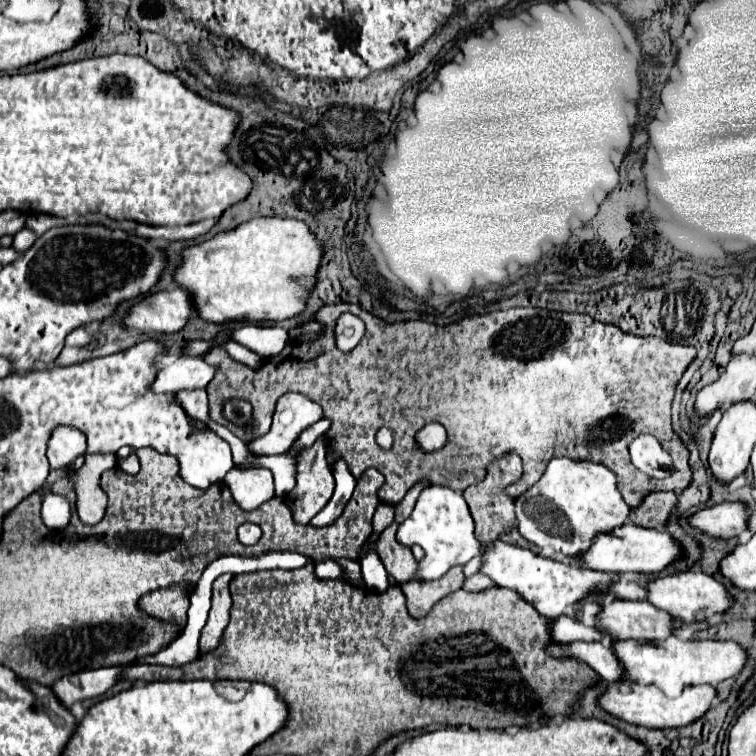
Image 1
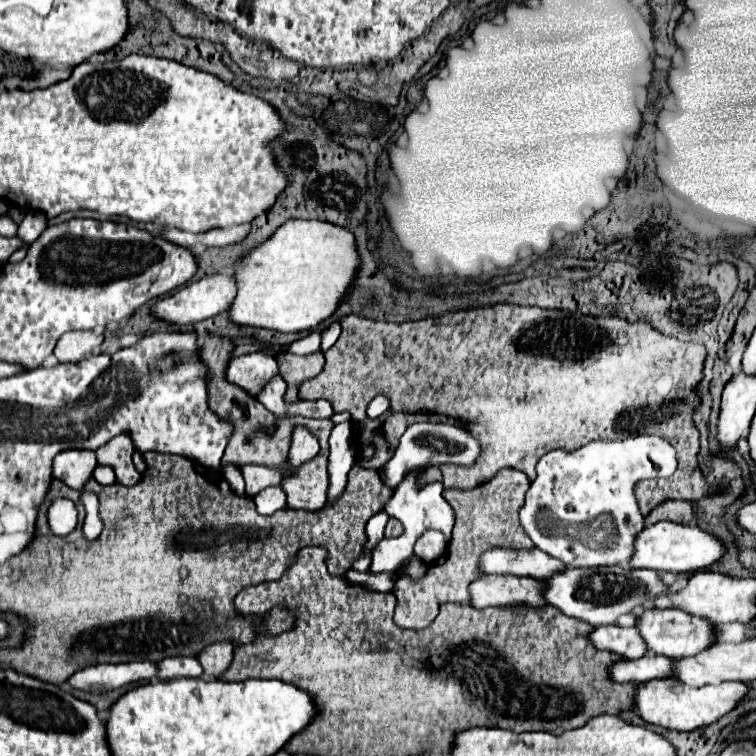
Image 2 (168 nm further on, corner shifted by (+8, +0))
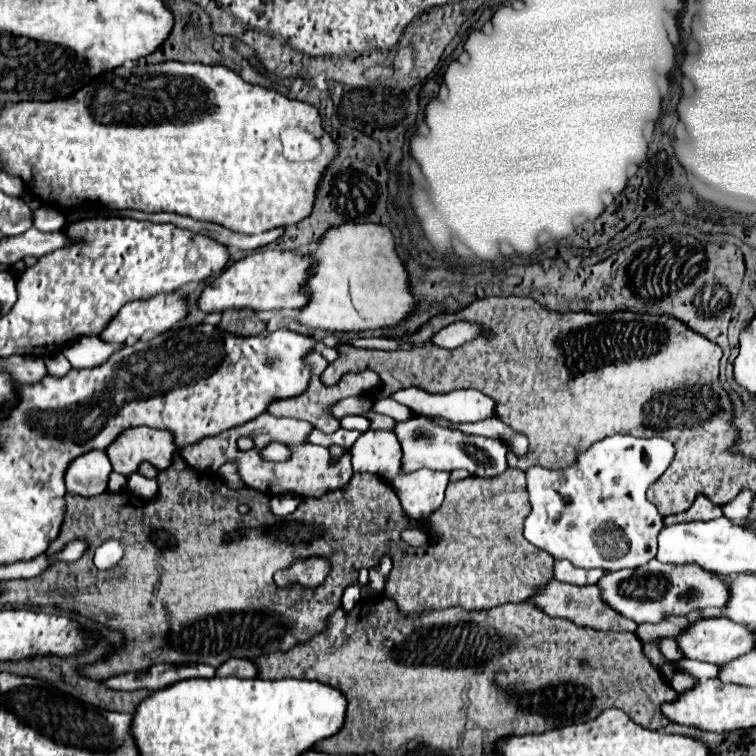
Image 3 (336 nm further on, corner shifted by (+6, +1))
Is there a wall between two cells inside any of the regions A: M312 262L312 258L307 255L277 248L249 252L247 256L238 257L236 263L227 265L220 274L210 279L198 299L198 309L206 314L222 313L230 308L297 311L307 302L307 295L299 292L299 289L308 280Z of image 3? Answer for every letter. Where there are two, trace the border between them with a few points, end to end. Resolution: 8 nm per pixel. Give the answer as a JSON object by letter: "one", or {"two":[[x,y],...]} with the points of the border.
{"A":"one"}

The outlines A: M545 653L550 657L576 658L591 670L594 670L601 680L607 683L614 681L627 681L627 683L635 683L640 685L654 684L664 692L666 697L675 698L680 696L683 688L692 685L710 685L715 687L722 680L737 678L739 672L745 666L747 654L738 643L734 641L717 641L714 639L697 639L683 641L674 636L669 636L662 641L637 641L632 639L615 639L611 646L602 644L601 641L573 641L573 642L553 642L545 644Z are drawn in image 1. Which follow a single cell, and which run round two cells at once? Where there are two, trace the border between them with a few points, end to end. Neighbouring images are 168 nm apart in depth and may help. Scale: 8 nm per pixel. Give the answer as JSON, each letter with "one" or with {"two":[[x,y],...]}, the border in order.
{"A":{"two":[[611,646],[610,650],[622,669],[623,680]]}}

